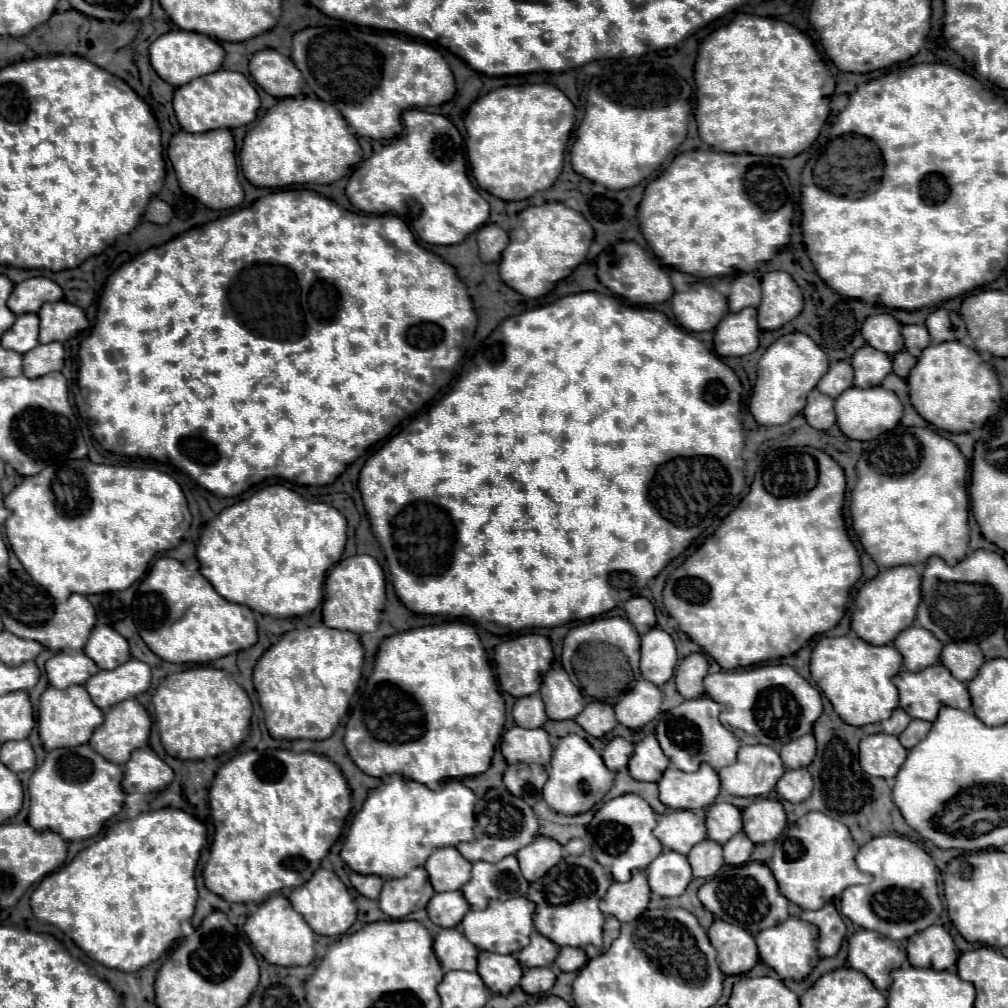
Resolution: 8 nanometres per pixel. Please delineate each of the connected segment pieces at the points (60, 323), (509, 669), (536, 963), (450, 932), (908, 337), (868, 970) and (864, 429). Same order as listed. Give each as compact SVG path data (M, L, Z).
M68 301L42 305L38 317L40 317L40 343L66 341L90 327L84 311Z
M538 633L518 635L496 647L494 663L496 663L498 683L500 683L502 691L510 693L512 697L526 697L540 689L542 677L546 675L546 671L550 669L550 663L552 663L552 645L544 635L538 635Z
M538 931L530 935L530 945L518 953L518 961L524 967L548 967L558 957L558 945L554 945L548 937L542 937Z
M442 929L434 939L434 953L442 965L442 971L476 971L478 949L466 941L464 933L454 929Z
M904 325L902 337L904 337L906 351L914 357L918 357L922 353L922 349L926 349L930 345L930 335L924 325Z
M860 929L848 939L850 967L868 975L878 991L890 987L890 971L904 959L898 941L890 941L876 931Z
M850 387L836 399L834 409L842 433L858 441L872 441L880 433L894 429L902 419L902 403L898 401L898 397L894 397L894 391L888 391L884 387L874 387L874 389Z

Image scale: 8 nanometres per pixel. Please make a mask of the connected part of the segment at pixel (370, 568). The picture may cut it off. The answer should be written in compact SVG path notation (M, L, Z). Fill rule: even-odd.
M354 555L334 565L326 577L322 617L324 625L332 629L366 633L378 629L378 615L384 605L384 571L370 555Z

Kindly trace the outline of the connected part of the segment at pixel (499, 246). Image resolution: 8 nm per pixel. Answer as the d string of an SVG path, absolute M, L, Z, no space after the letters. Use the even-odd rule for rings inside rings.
M486 223L484 227L480 227L476 241L480 249L480 259L484 263L498 263L502 251L508 245L508 233L494 223Z

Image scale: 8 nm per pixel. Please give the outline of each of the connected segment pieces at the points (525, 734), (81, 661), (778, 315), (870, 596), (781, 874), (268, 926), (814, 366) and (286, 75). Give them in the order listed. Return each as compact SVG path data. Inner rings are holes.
M518 725L502 735L500 749L508 763L548 765L552 757L552 745L544 729L522 729Z
M62 651L46 661L48 681L56 689L84 685L98 671L98 665L94 665L94 661L90 661L84 651Z
M772 271L762 277L764 305L758 307L758 325L764 331L780 329L802 311L802 293L786 271Z
M904 565L904 567L892 567L888 571L878 573L874 579L866 581L864 587L860 587L856 599L854 599L854 611L852 611L852 629L854 633L872 643L872 645L888 645L902 633L902 629L908 629L916 619L916 607L920 603L920 575L916 567Z
M808 813L790 825L776 841L770 869L780 893L802 909L820 909L846 887L864 883L864 873L856 867L856 849L848 827L824 813Z
M274 895L258 905L256 913L252 913L244 925L244 931L254 945L254 949L274 965L282 967L302 967L314 961L314 931L306 925L304 917L294 911L290 901L284 895Z
M794 331L774 341L758 361L758 377L750 399L750 411L760 425L784 425L806 405L806 395L828 369L826 353L804 333Z
M262 49L250 59L250 75L252 79L272 97L294 97L302 89L302 73L290 61L290 57L274 51Z

